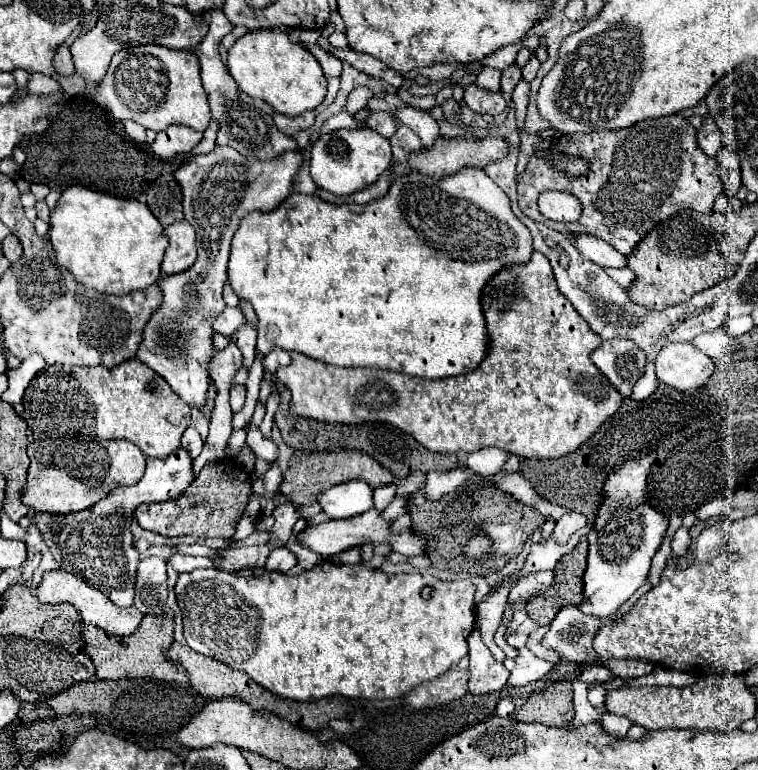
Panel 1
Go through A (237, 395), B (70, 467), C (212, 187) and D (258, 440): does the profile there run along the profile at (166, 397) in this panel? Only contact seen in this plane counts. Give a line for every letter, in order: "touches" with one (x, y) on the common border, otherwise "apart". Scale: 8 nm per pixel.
A: apart
B: touches (94, 436)
C: touches (164, 380)
D: apart

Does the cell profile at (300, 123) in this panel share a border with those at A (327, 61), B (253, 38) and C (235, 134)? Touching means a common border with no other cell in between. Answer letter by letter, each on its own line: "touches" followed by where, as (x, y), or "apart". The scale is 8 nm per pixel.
A: apart
B: touches (294, 115)
C: touches (279, 128)

